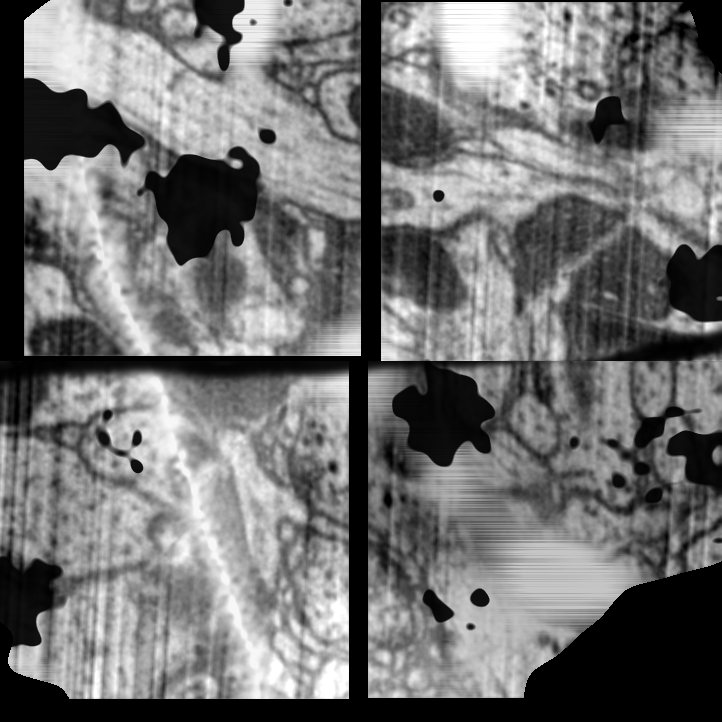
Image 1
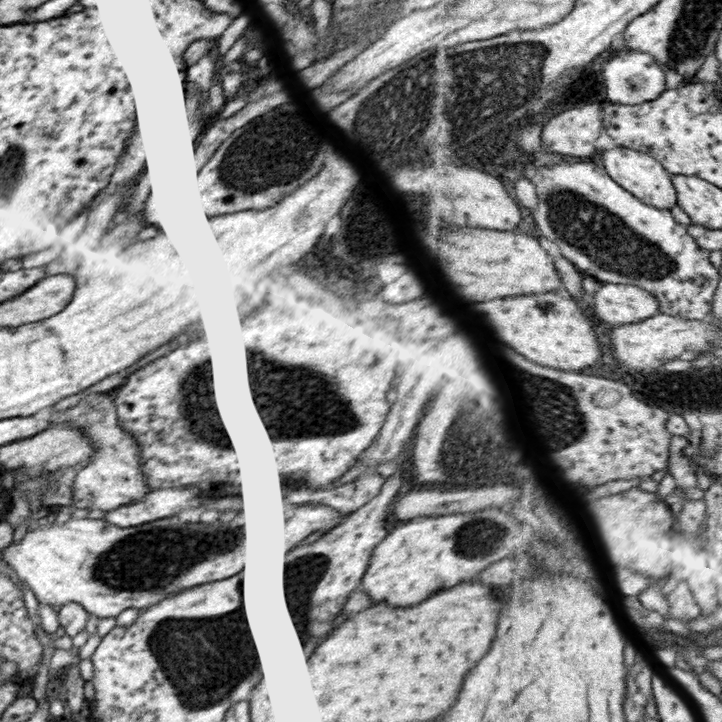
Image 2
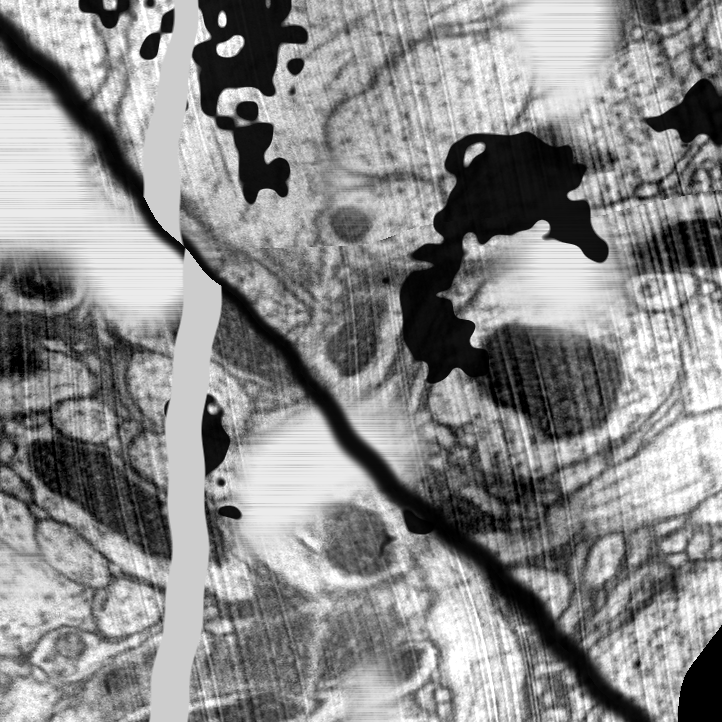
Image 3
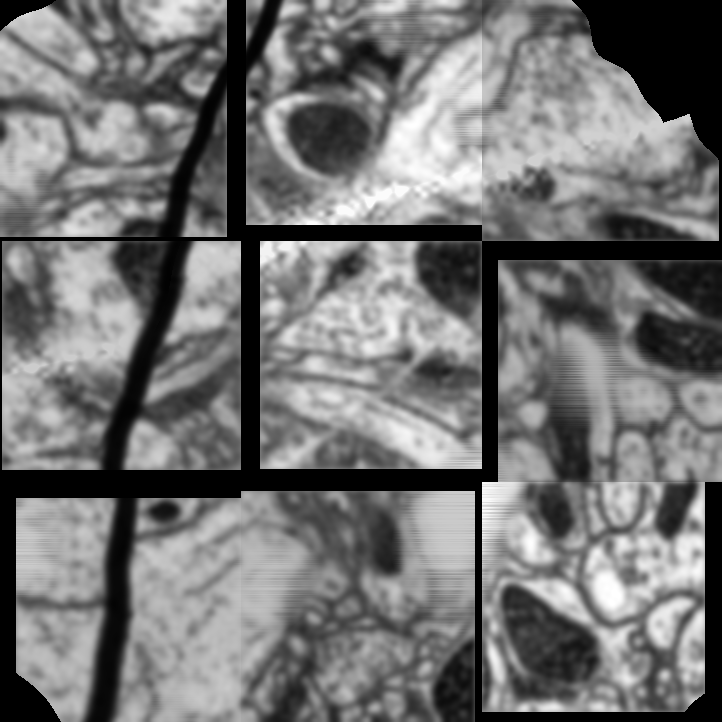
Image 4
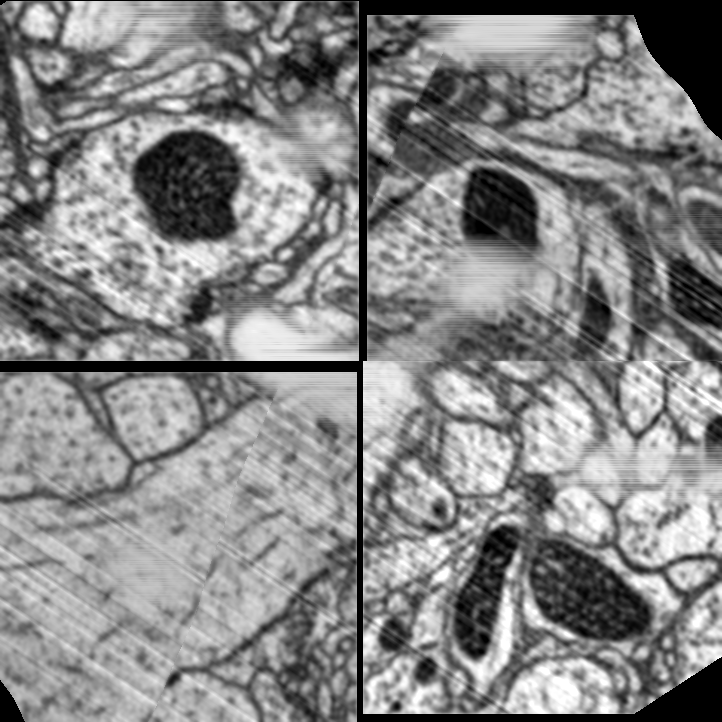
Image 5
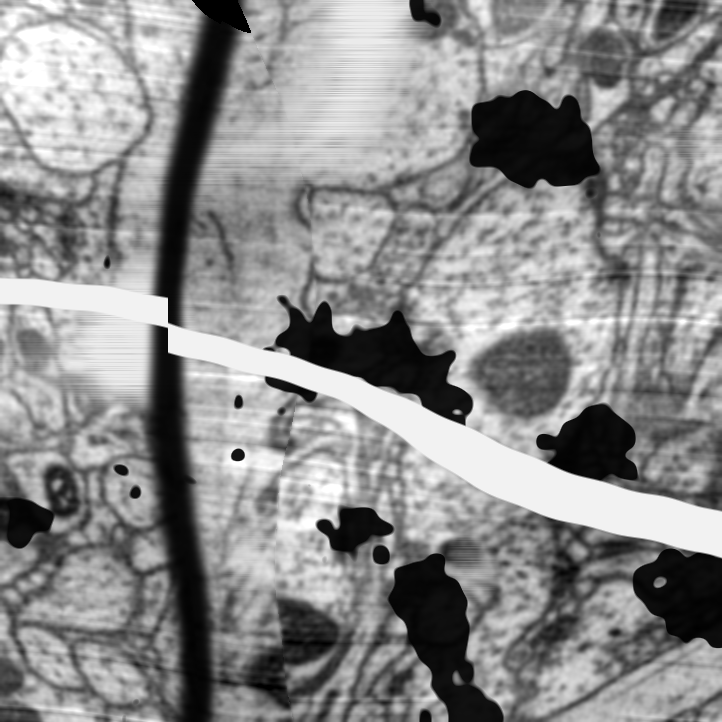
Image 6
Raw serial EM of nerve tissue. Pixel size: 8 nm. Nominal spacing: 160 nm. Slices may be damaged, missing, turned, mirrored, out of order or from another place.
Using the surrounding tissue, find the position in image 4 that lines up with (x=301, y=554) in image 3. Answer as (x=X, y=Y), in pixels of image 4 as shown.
(x=511, y=335)

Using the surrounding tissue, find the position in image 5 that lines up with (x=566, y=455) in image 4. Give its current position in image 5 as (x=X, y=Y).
(x=577, y=374)

